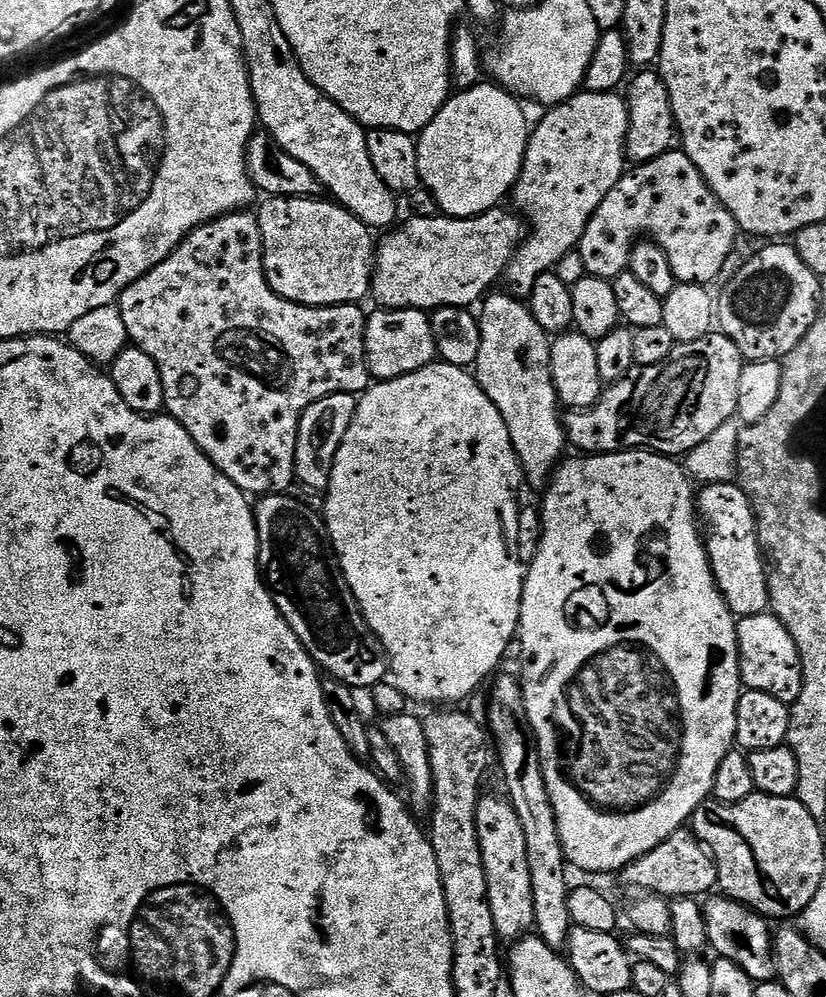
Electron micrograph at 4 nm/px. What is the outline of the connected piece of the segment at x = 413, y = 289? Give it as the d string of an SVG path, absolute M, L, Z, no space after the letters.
M504 206L491 208L480 216L461 218L459 216L413 215L404 225L393 227L376 249L376 267L372 274L371 299L376 299L381 309L418 308L435 310L452 307L471 309L472 304L479 305L493 291L492 288L508 270L517 248L525 235L526 224L515 211L507 212Z

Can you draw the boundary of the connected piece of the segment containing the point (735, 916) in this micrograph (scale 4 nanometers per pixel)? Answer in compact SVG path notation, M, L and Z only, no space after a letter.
M727 898L719 899L720 900L709 899L707 903L704 904L704 917L706 918L706 930L708 931L708 943L711 951L716 951L717 953L715 955L719 957L719 959L734 962L742 970L746 970L746 974L752 981L771 981L773 977L776 976L776 958L772 955L774 936L771 931L768 933L769 921L736 900Z

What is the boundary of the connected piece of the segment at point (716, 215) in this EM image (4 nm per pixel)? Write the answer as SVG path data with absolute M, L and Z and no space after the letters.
M673 150L625 171L624 177L617 182L614 190L610 190L610 194L606 194L606 198L602 198L602 206L598 206L590 218L578 251L582 254L582 262L586 262L588 275L611 282L627 269L633 244L647 237L659 246L666 258L670 258L670 266L679 283L708 286L716 281L726 258L730 258L737 235L738 229L730 210L722 206L714 190L710 190L702 174L698 174L698 166L690 162L683 150Z

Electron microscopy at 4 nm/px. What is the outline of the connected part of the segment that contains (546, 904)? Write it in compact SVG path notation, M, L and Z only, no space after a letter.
M499 676L491 681L492 697L488 700L486 728L494 741L495 751L496 748L500 751L500 772L504 775L503 791L506 793L506 799L514 806L518 822L522 822L522 834L526 834L530 886L534 886L534 932L551 948L560 950L567 945L568 935L574 927L568 913L570 865L564 857L554 806L546 790L540 755L532 738L532 728L526 718L524 691L520 689L520 680L512 676Z

